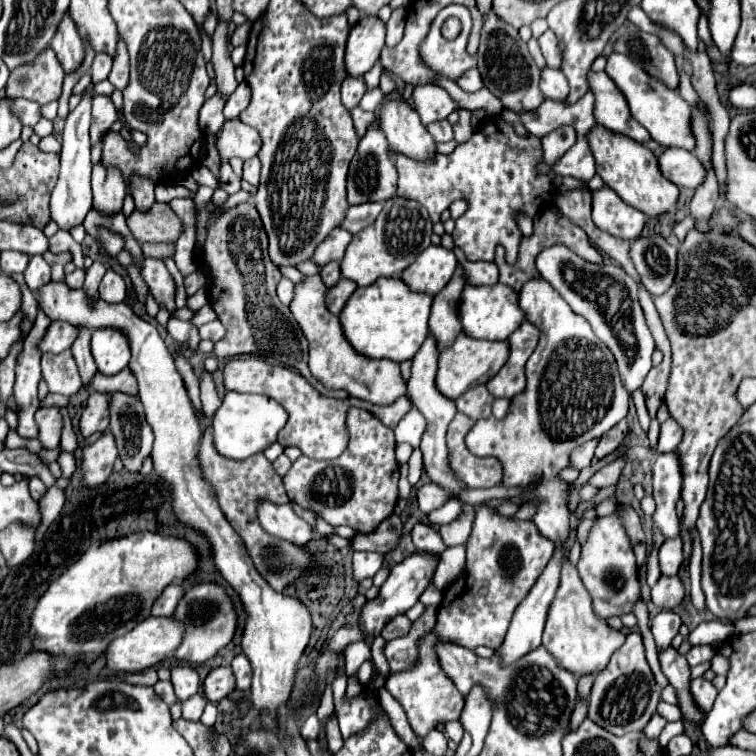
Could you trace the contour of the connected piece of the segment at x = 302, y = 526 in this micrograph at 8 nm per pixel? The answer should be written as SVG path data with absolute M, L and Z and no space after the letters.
M261 502L257 508L257 516L261 526L271 534L285 538L297 546L305 546L307 542L315 540L313 528L303 522L291 508L291 504L271 504L271 502Z

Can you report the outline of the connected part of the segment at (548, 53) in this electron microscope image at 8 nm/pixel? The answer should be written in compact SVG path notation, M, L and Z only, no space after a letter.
M547 30L547 32L539 38L539 44L541 44L543 56L545 56L545 60L547 60L547 66L561 68L561 50L559 50L559 42L557 42L555 34L553 34L551 30Z

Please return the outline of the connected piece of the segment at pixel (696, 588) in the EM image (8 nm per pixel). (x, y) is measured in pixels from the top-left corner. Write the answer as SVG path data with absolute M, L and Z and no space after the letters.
M695 528L692 532L694 545L693 552L691 556L691 591L690 598L691 602L693 602L693 606L697 608L697 610L705 610L705 600L703 600L703 591L701 589L701 562L702 562L702 547L700 536Z

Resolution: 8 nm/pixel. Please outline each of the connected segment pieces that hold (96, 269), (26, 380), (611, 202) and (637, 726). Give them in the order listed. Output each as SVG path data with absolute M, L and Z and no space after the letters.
M99 260L93 262L91 268L87 268L87 278L85 278L85 284L83 284L83 290L89 294L89 296L97 296L97 286L103 278L103 274L107 272L107 266L101 264Z
M37 312L37 320L27 334L23 342L23 350L17 356L17 366L15 366L15 400L19 404L19 428L17 434L23 438L36 438L38 426L35 422L35 412L39 408L37 400L37 384L41 380L41 350L39 350L39 340L45 336L45 330L49 328L49 318L43 312Z
M609 186L593 192L593 220L601 230L623 240L635 240L645 226L645 214L625 204Z
M639 632L627 634L625 644L611 656L609 664L597 674L589 696L589 718L615 736L623 736L635 730L643 730L655 714L659 702L659 690L653 672L645 660L645 648Z

